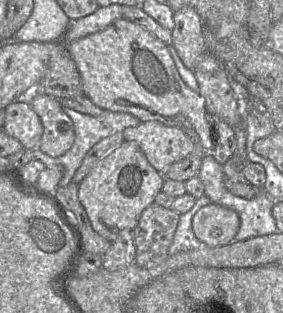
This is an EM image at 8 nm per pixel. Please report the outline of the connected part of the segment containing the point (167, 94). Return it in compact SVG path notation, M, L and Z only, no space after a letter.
M120 18L107 28L73 41L67 50L79 71L84 95L103 110L129 113L141 122L157 121L184 131L196 146L211 152L216 129L205 109L205 99L181 79L167 46L143 26Z

